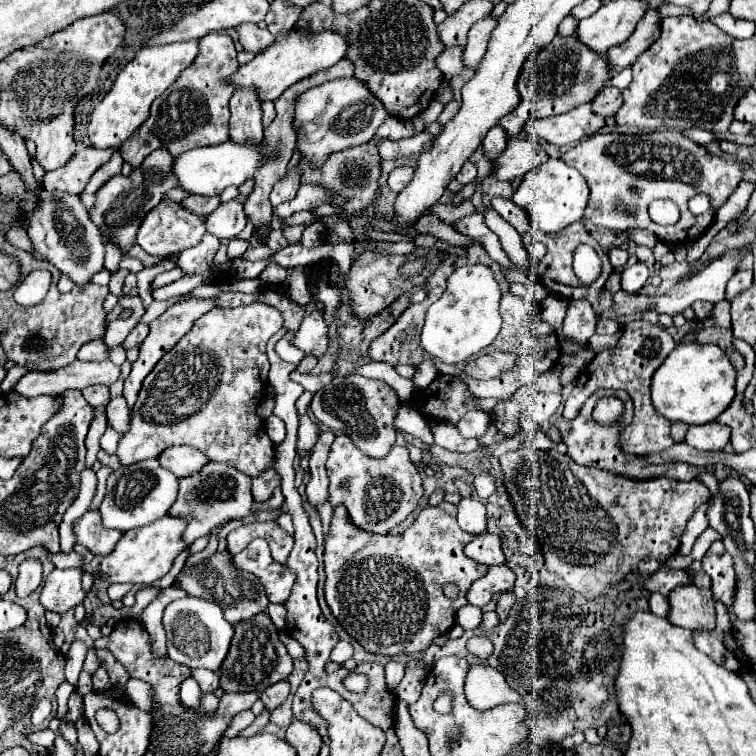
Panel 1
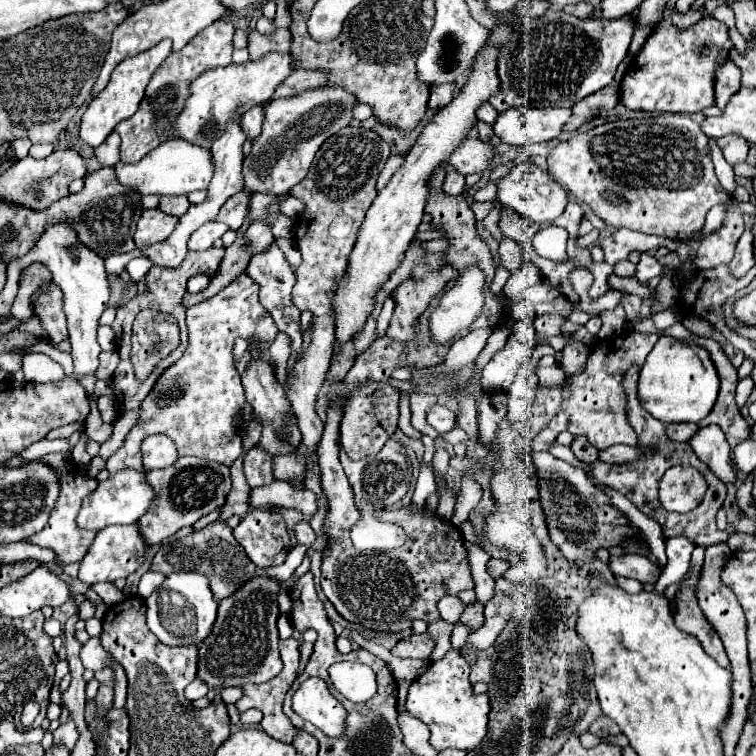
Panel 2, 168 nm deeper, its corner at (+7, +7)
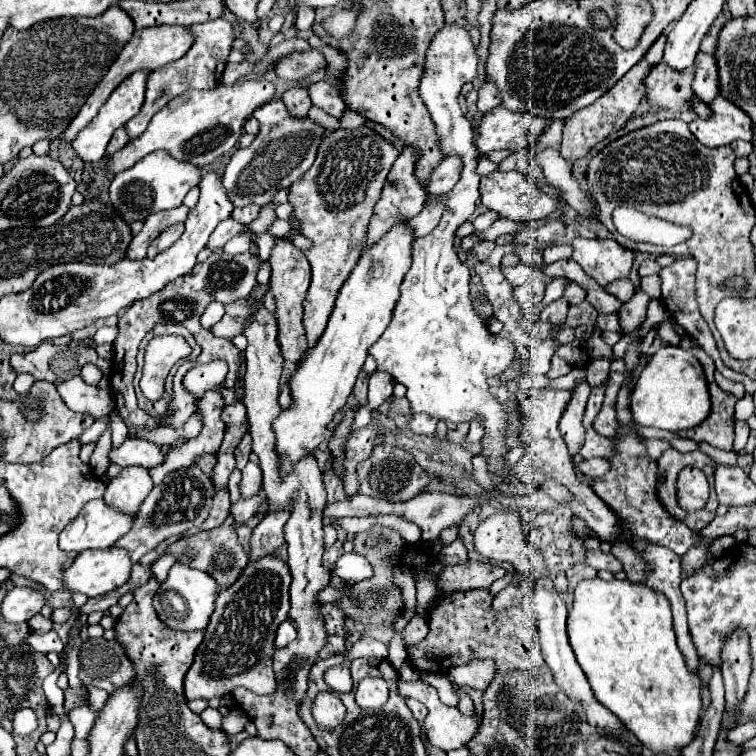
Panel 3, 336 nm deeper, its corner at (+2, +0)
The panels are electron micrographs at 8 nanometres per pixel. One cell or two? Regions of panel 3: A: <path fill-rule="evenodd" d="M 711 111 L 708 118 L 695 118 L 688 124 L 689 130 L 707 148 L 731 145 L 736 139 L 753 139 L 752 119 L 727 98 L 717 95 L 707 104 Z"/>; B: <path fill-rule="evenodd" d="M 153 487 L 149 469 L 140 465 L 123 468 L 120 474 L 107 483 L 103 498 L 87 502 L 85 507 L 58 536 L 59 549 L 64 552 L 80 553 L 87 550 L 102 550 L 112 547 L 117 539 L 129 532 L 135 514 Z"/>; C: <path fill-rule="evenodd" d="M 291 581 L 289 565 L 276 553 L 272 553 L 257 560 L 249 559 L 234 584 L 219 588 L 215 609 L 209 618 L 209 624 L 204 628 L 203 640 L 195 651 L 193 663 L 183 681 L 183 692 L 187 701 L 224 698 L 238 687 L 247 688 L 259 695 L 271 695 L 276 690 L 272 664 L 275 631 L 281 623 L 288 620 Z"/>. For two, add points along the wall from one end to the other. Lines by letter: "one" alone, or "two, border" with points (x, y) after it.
A: one
B: two, border (102, 498), (107, 504), (116, 509), (133, 515)
C: one

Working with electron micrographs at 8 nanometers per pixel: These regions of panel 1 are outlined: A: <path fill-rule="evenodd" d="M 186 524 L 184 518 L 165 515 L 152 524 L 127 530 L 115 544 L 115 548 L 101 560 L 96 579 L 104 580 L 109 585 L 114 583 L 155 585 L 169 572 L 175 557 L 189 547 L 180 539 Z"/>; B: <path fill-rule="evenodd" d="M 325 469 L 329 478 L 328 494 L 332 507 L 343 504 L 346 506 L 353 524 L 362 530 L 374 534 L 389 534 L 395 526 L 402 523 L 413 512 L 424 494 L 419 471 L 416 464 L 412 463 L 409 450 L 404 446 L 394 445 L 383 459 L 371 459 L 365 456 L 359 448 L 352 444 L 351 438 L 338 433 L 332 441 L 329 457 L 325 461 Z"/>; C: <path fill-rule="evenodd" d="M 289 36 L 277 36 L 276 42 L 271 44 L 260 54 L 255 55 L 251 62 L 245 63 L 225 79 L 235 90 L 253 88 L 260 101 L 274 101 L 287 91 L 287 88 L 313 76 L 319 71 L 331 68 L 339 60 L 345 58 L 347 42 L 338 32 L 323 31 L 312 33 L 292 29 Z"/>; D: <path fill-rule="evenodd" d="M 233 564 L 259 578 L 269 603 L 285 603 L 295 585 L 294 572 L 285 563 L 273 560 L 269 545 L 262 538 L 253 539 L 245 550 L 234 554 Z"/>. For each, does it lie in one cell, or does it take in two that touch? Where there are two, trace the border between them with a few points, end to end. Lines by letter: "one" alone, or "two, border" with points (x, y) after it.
A: one
B: one
C: one
D: one

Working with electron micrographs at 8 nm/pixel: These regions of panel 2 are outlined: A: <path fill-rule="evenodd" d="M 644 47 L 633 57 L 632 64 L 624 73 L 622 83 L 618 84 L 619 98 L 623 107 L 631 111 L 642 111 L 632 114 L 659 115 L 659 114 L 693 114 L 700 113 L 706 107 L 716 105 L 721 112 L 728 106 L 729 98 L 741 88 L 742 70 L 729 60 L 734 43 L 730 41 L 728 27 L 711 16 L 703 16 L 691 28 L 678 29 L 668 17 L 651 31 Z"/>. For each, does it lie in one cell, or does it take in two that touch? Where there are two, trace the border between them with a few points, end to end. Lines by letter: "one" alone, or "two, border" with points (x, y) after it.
A: two, border (728, 60), (716, 71), (714, 86), (716, 104)

